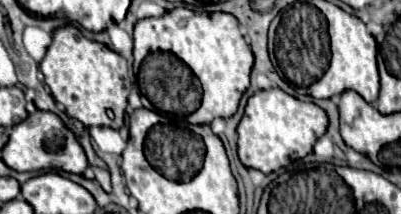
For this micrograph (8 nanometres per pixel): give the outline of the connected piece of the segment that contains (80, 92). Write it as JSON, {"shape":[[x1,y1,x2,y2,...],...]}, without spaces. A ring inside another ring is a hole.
{"shape":[[63,25,53,31,53,41,45,53,45,57,39,63,39,69,45,77,45,85,51,89,55,101,63,103,67,113,75,119,79,119,85,127,91,125,105,125,113,129,121,129,125,123,125,107,127,107,127,95,131,89,131,79,129,79,129,65,127,61,109,49,103,43,89,41,75,25]]}

